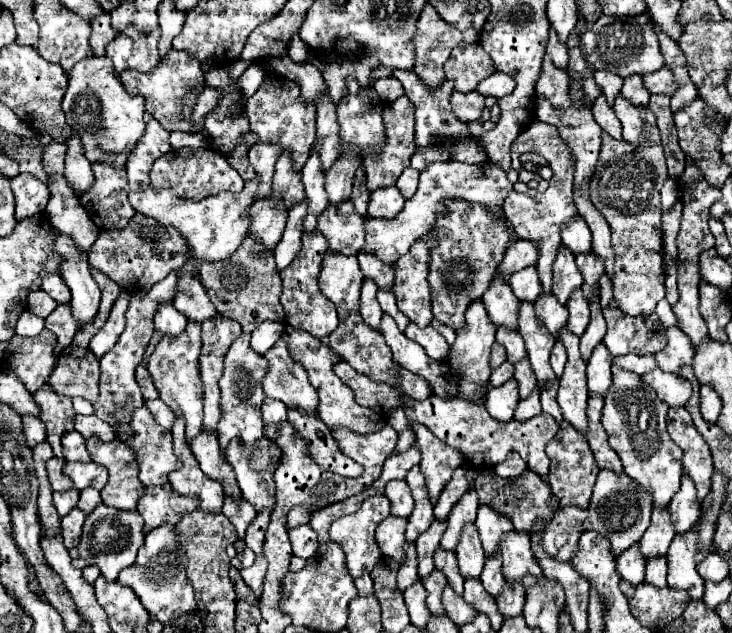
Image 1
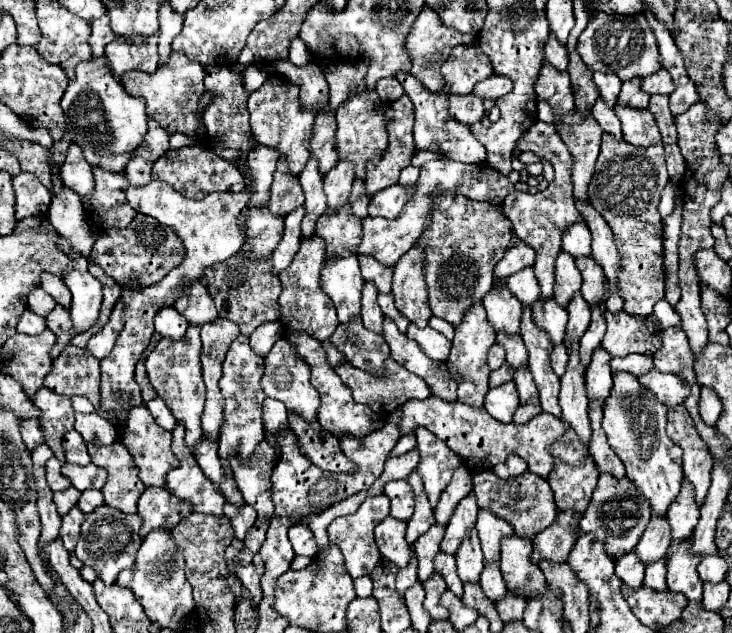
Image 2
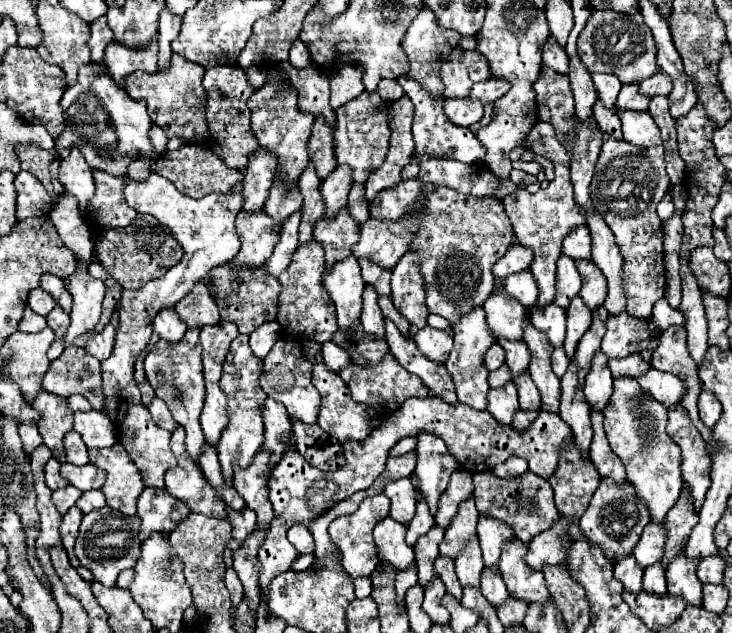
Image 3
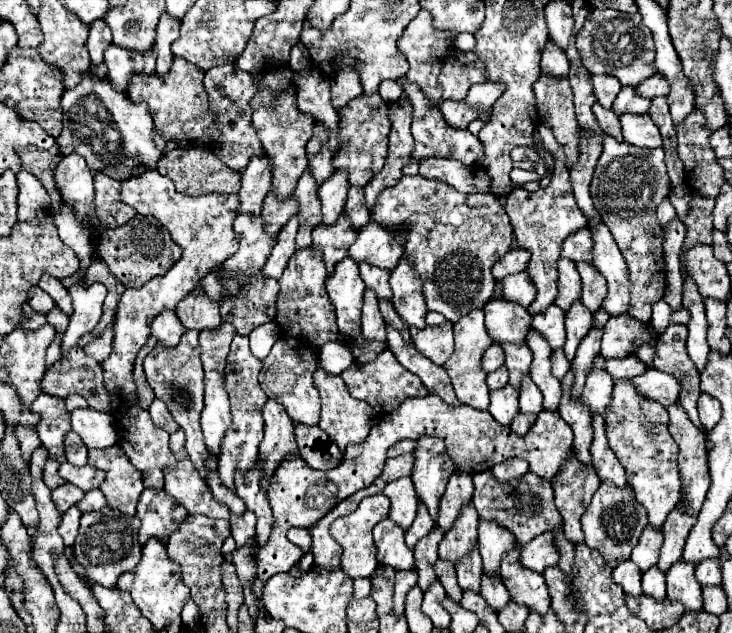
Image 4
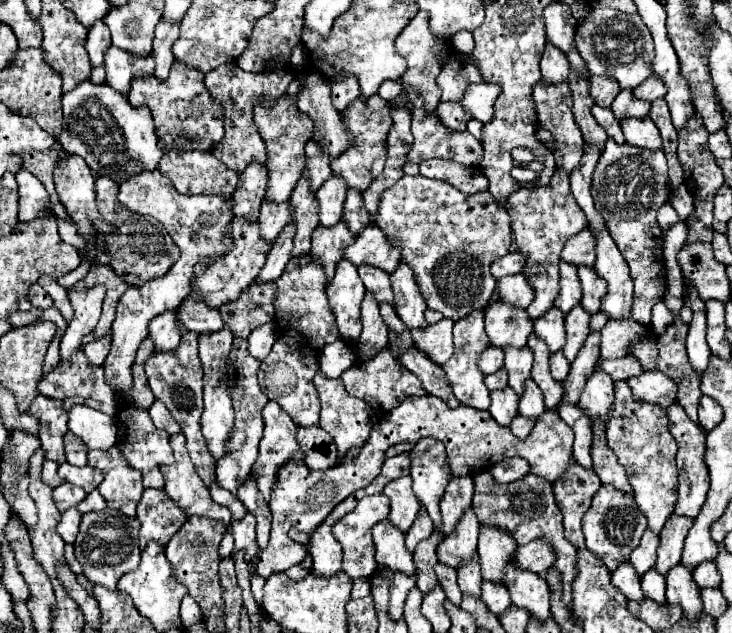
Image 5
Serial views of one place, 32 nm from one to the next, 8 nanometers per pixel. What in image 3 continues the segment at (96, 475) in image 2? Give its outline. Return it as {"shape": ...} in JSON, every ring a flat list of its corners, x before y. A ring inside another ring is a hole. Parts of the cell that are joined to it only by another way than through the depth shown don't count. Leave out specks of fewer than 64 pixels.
{"shape":[[64,462,62,468,60,468,60,476,66,478,72,486,80,488,82,492,92,490,92,488,100,488,104,484,104,480,106,480,106,472,92,466,92,464,72,466,72,464]]}

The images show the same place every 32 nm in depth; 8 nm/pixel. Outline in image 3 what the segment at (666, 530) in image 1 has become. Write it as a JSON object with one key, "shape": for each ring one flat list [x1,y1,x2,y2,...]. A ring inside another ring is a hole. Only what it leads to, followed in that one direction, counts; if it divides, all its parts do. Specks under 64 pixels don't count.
{"shape":[[648,524,632,552,636,562,642,568,648,568,660,560,660,552,664,548,664,524]]}

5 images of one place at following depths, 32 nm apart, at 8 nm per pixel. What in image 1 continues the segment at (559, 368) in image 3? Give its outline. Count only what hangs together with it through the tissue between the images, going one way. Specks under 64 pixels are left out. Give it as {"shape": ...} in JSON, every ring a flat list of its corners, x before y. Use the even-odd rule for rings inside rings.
{"shape":[[560,342,560,344,556,344,556,346,552,348,552,354,550,354,550,364,552,364,552,370,556,372,558,378,560,378,562,372,564,372,564,364,566,364,566,360,568,360,568,356,566,356,566,348,564,348,564,344]]}

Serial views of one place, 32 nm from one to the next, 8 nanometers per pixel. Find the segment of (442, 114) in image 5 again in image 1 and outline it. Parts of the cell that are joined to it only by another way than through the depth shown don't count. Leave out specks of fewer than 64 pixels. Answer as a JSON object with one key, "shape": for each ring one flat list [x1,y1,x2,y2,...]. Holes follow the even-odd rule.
{"shape":[[452,92,450,104,452,104,452,112,456,114,458,120,474,122,474,120,480,120,480,116,482,116,484,96,476,94,476,92,468,92,468,94]]}

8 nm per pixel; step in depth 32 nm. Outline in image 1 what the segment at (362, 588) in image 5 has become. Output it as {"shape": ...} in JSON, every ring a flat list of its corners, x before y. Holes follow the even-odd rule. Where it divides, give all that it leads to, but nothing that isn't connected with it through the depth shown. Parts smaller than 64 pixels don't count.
{"shape":[[362,574,360,578,354,580,356,584,356,590,358,590,358,596,370,596,372,594,372,578,370,574]]}

